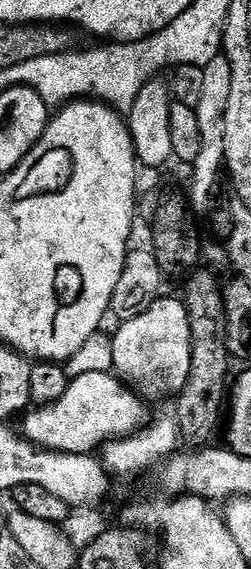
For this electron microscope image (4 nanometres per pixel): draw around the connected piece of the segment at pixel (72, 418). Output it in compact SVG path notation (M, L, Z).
M89 370L74 377L57 401L30 409L23 418L24 437L45 450L88 455L96 451L96 446L128 438L146 421L146 403L116 373L108 373Z

